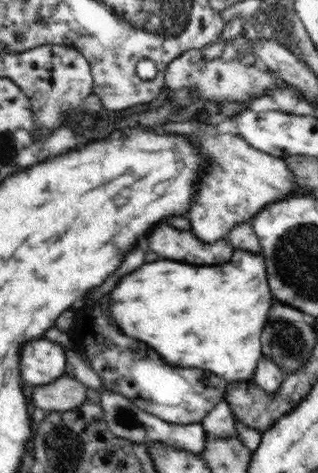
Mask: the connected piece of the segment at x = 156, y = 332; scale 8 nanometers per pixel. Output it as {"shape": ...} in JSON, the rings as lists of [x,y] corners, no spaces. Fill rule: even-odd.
{"shape":[[[235,249],[232,259],[224,265],[202,265],[194,267],[164,258],[164,261],[144,263],[140,269],[128,273],[112,297],[112,319],[116,325],[148,345],[152,345],[164,361],[172,365],[184,365],[185,369],[204,369],[224,378],[230,385],[251,381],[261,354],[261,335],[268,321],[268,311],[272,309],[274,297],[266,279],[266,265],[262,253]]]}

